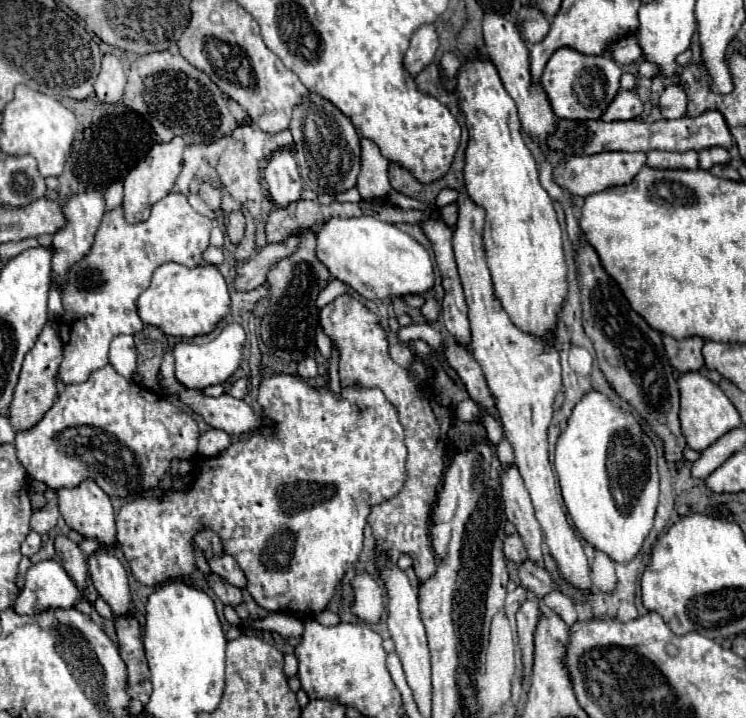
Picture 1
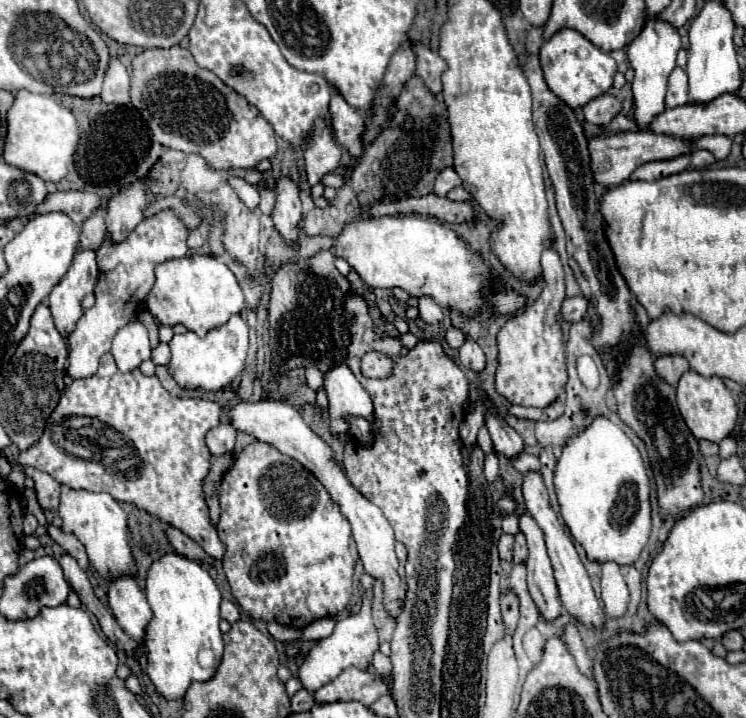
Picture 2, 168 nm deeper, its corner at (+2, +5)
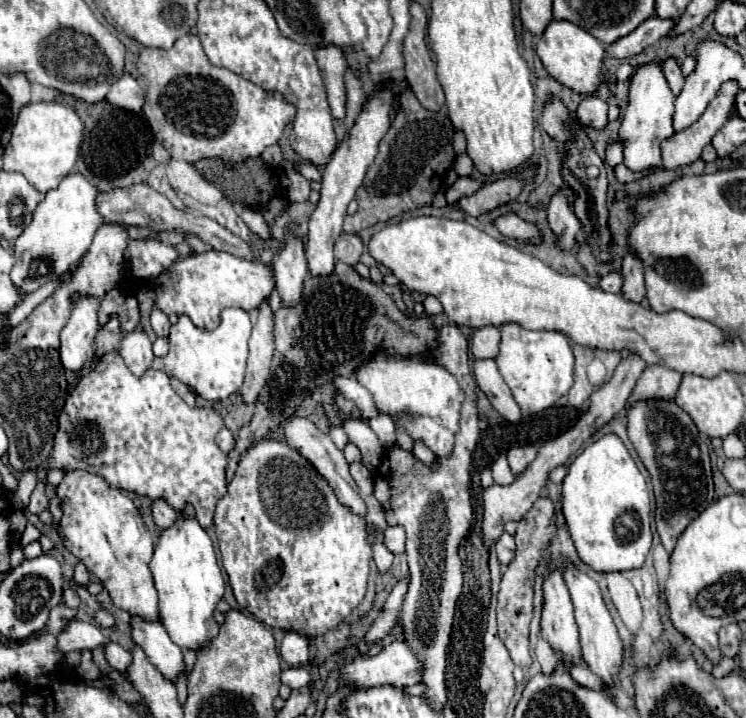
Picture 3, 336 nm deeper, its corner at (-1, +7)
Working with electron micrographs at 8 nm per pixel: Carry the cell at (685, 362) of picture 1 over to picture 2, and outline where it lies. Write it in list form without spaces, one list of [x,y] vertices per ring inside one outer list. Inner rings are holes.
[[[660,356],[654,360],[654,370],[658,372],[658,376],[662,376],[662,380],[672,386],[678,384],[680,376],[688,372],[688,368],[688,360],[682,356]]]

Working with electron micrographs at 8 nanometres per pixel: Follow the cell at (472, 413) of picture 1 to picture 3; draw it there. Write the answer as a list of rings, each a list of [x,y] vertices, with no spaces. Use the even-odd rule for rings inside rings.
[[[499,454],[499,456],[495,458],[491,470],[493,470],[493,480],[495,480],[497,484],[511,484],[511,482],[515,480],[515,474],[511,472],[511,468],[509,468],[509,464],[507,464],[505,454]]]

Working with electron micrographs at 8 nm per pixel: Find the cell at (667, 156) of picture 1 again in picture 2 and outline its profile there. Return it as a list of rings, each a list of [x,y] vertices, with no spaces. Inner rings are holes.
[[[688,154],[672,158],[672,160],[656,160],[656,162],[648,162],[648,164],[638,166],[630,174],[628,180],[658,180],[658,178],[664,178],[664,176],[678,174],[678,172],[686,170],[688,166],[690,166],[690,156]]]

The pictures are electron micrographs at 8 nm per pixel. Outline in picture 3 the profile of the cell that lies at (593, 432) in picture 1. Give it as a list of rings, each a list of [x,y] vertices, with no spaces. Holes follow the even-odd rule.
[[[603,434],[601,438],[591,442],[581,454],[575,456],[575,460],[567,468],[561,498],[563,498],[561,506],[563,506],[569,534],[579,552],[579,558],[585,564],[589,564],[597,572],[613,572],[613,570],[623,572],[623,570],[641,568],[651,548],[649,492],[647,492],[647,482],[643,474],[639,472],[635,460],[631,458],[629,450],[625,448],[625,444],[617,434]]]

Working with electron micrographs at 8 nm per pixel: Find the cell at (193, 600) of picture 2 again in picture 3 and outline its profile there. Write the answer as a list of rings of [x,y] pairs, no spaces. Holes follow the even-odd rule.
[[[191,506],[185,508],[185,512],[169,530],[163,530],[149,568],[159,592],[161,624],[165,626],[169,638],[183,650],[199,652],[209,648],[211,640],[219,634],[219,624],[215,622],[213,612],[223,598],[225,582],[213,550],[213,542],[195,520]]]

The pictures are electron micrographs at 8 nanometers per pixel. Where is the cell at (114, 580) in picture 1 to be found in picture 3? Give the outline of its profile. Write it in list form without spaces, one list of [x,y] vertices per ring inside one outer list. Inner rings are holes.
[[[131,616],[131,636],[165,678],[175,680],[183,672],[183,650],[171,642],[161,622],[151,622],[143,616]]]

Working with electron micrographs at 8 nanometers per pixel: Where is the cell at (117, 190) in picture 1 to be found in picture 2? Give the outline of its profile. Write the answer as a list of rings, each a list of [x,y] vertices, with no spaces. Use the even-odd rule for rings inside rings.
[[[100,208],[94,216],[90,216],[84,226],[82,226],[82,234],[80,234],[80,244],[82,250],[98,250],[104,242],[104,208]]]

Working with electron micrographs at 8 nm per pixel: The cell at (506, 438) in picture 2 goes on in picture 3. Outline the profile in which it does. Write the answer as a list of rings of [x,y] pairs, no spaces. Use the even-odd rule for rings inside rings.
[[[513,446],[507,450],[507,460],[509,460],[509,466],[513,470],[513,474],[519,474],[523,472],[535,458],[535,448],[531,446]]]

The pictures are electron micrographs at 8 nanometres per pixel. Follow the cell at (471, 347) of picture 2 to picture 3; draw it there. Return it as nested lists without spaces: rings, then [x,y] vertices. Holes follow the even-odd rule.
[[[475,360],[473,364],[473,372],[475,372],[475,380],[479,390],[491,400],[493,408],[509,422],[519,422],[521,420],[521,412],[517,402],[511,396],[509,386],[503,382],[495,360]]]

